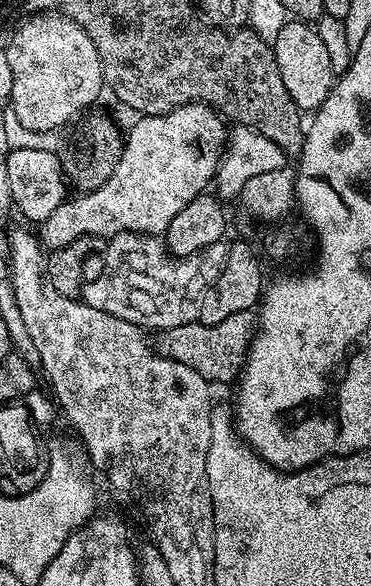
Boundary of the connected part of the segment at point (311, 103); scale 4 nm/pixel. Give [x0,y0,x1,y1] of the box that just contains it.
[271,19,337,113]

